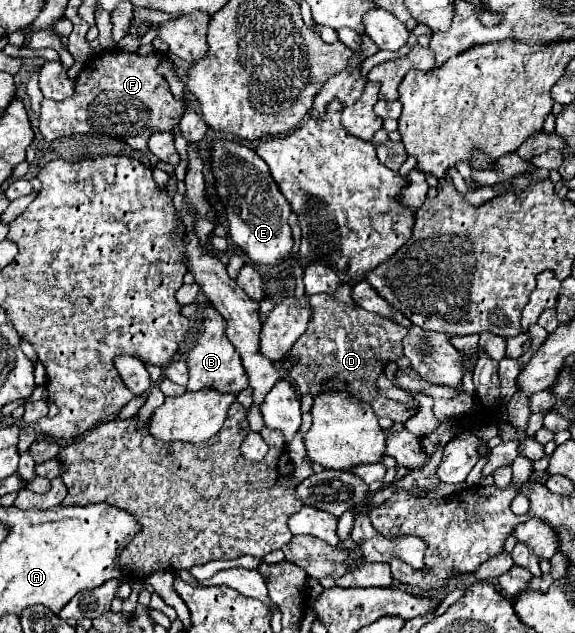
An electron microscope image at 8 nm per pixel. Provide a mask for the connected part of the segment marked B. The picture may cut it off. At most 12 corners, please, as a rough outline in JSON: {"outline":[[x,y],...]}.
{"outline":[[207,302],[187,390],[249,386],[225,318]]}

